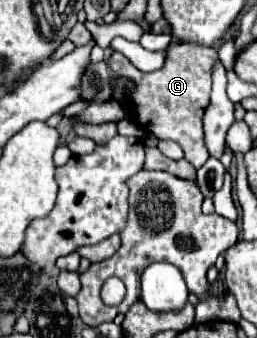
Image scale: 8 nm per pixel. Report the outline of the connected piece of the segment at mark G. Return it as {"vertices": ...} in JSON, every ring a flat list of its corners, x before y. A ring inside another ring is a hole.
{"vertices":[[171,43,167,47,167,57,165,65,157,71,145,73,139,71,125,55,113,53,107,63,89,63,83,81,81,81,81,91,83,99,93,99,93,101,107,101,111,99,111,87,109,87,109,75,123,75,129,77,137,89,133,93,133,103,135,103,135,117,137,123,157,135,159,139,171,139,181,145,185,159,199,169,207,159,209,151,205,147,205,135,203,135,203,111,209,105,209,95,211,95,211,73,215,63,219,61,219,55,211,47,193,47,193,43]]}

